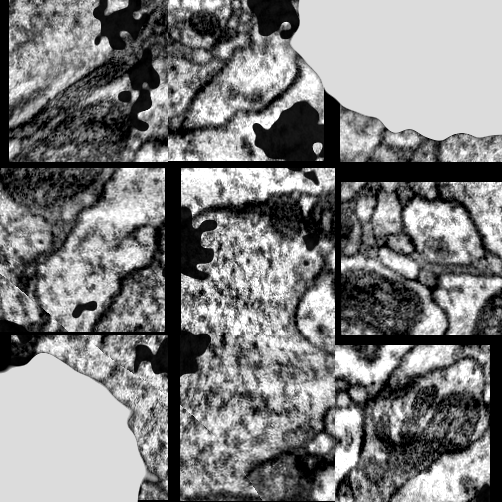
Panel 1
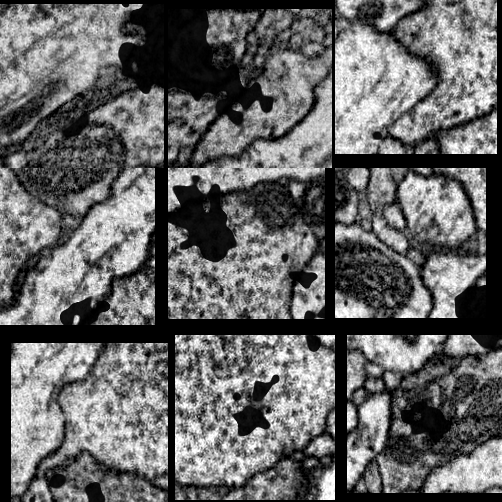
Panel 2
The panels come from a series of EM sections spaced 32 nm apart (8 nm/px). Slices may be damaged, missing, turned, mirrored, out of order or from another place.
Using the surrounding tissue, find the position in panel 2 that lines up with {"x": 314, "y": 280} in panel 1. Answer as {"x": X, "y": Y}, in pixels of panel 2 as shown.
{"x": 311, "y": 264}

